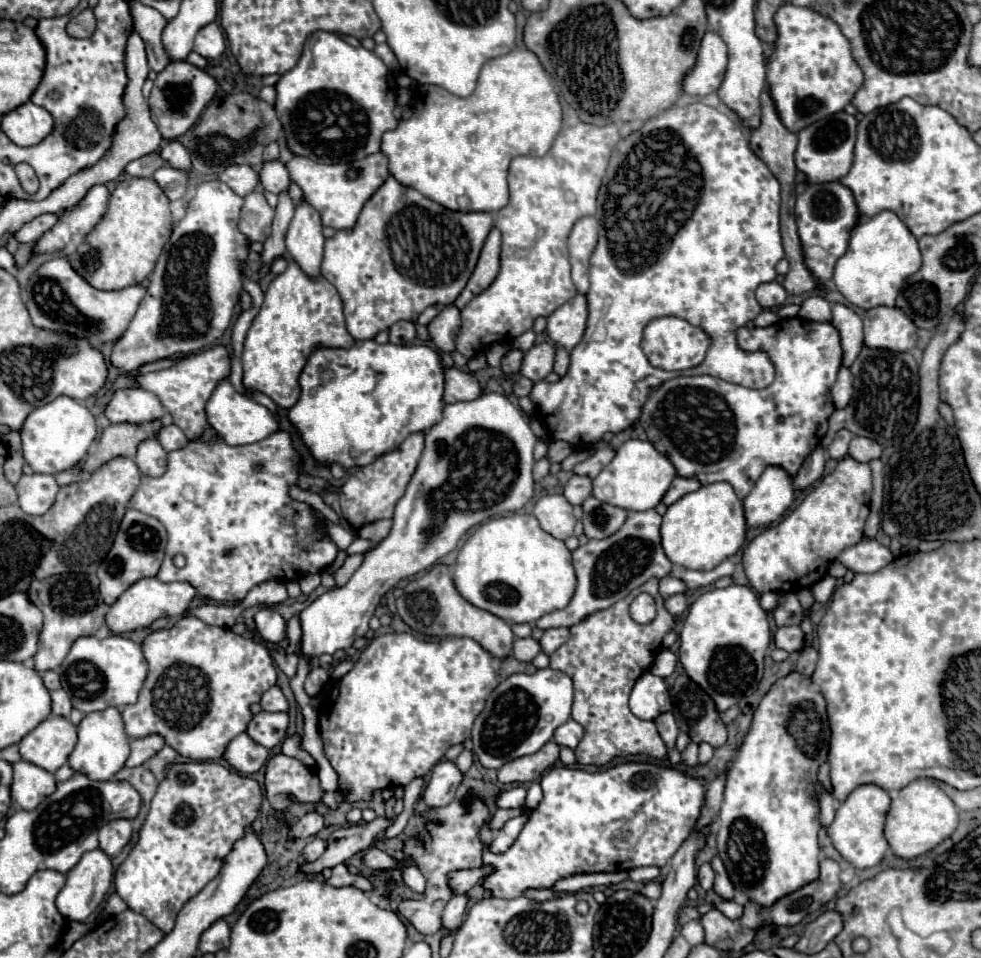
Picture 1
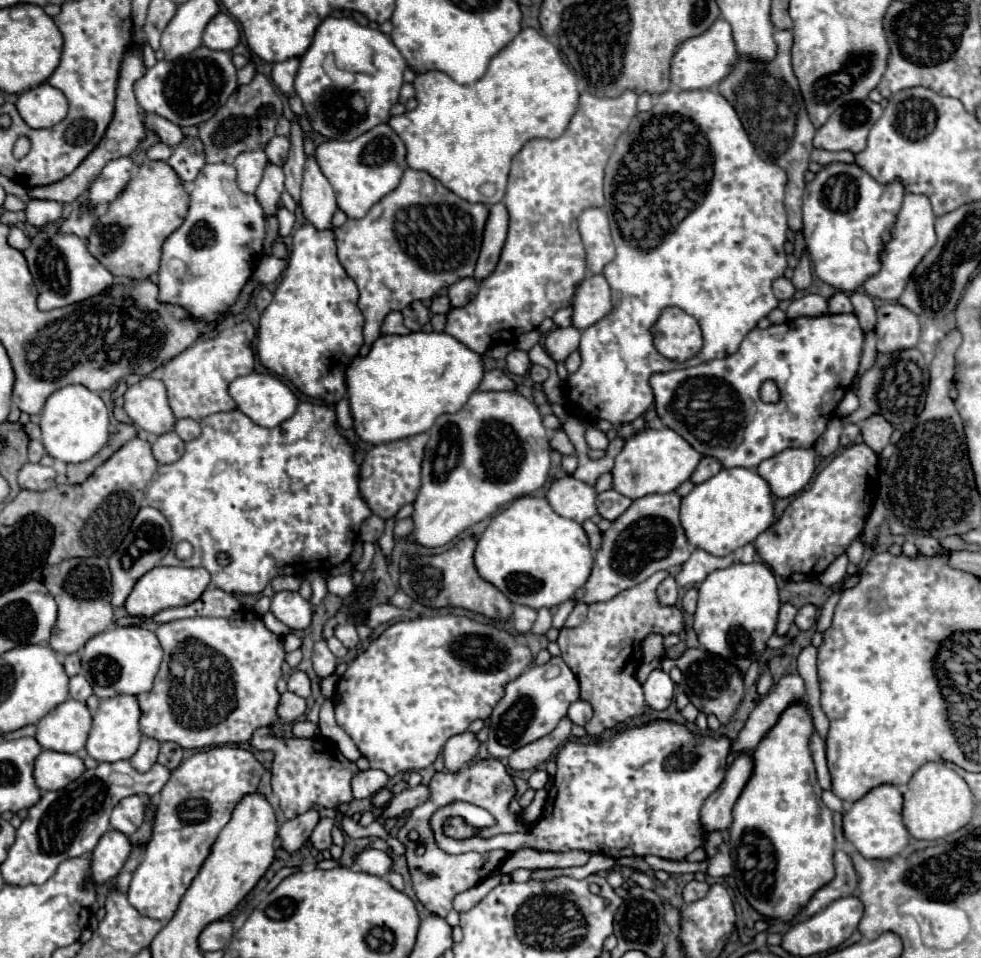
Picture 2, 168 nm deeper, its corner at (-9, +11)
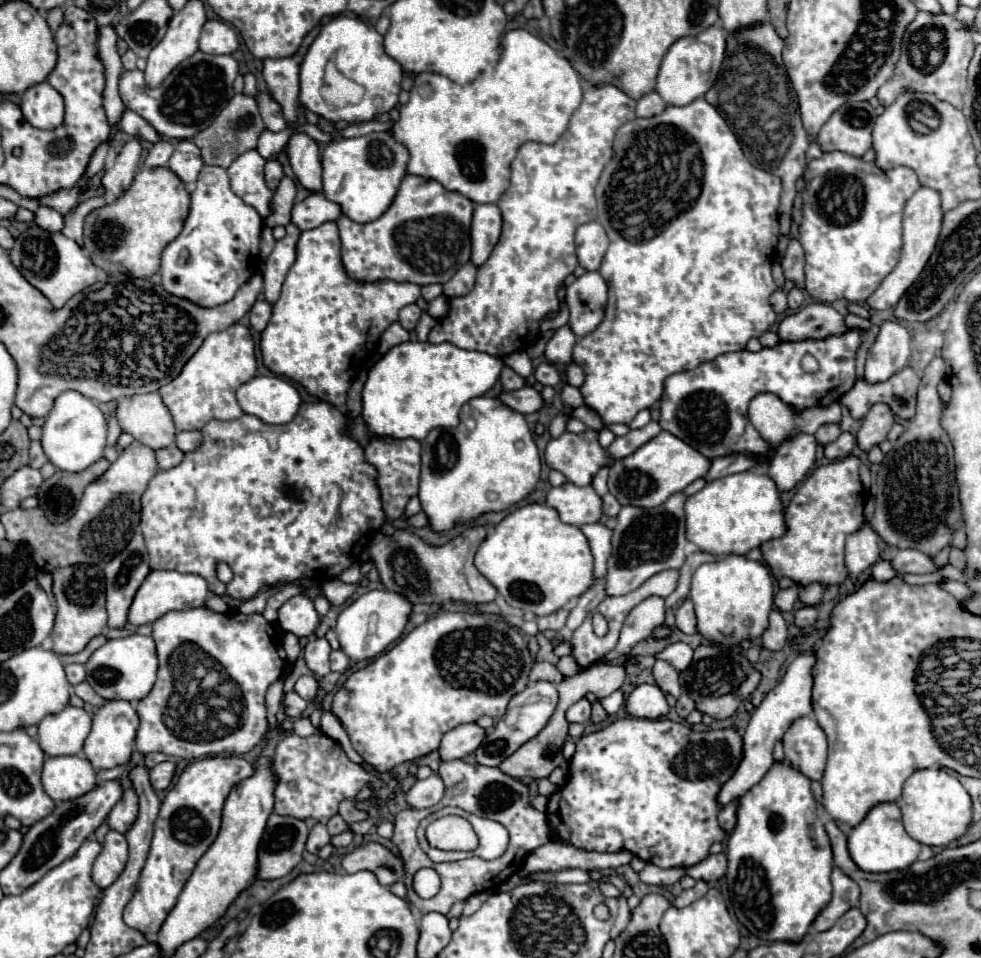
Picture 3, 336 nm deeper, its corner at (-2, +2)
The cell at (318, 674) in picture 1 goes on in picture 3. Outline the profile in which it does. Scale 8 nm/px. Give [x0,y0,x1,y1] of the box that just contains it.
[304,637,330,677]

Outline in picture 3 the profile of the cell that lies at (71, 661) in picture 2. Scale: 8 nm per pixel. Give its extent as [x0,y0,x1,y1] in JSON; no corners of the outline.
[66,663,86,685]

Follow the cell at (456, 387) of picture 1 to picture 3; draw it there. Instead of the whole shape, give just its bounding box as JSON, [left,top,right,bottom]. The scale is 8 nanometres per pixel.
[500,385,544,413]

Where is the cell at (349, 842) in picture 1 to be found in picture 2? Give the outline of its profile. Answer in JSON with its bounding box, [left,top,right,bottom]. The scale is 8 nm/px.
[381,784,429,820]

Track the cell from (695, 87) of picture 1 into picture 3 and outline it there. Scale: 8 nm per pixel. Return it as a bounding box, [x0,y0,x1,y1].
[656,25,726,105]

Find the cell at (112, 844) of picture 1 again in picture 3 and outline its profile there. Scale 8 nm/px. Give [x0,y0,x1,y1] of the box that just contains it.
[108,789,138,833]

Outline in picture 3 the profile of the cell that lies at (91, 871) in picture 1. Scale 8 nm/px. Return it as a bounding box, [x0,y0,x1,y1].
[92,831,128,889]

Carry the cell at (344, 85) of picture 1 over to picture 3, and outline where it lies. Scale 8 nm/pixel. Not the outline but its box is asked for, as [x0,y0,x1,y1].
[300,15,402,123]

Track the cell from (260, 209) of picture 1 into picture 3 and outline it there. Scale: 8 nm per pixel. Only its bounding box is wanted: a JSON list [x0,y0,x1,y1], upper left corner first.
[264,159,284,189]

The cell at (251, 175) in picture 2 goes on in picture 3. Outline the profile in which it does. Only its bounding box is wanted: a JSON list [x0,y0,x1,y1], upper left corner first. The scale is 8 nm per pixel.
[228,149,274,219]

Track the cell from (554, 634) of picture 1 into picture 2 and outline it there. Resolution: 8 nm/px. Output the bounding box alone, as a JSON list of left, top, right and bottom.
[565,604,587,628]

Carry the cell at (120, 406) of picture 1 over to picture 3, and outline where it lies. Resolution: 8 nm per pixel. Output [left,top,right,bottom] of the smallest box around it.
[116,393,176,451]

